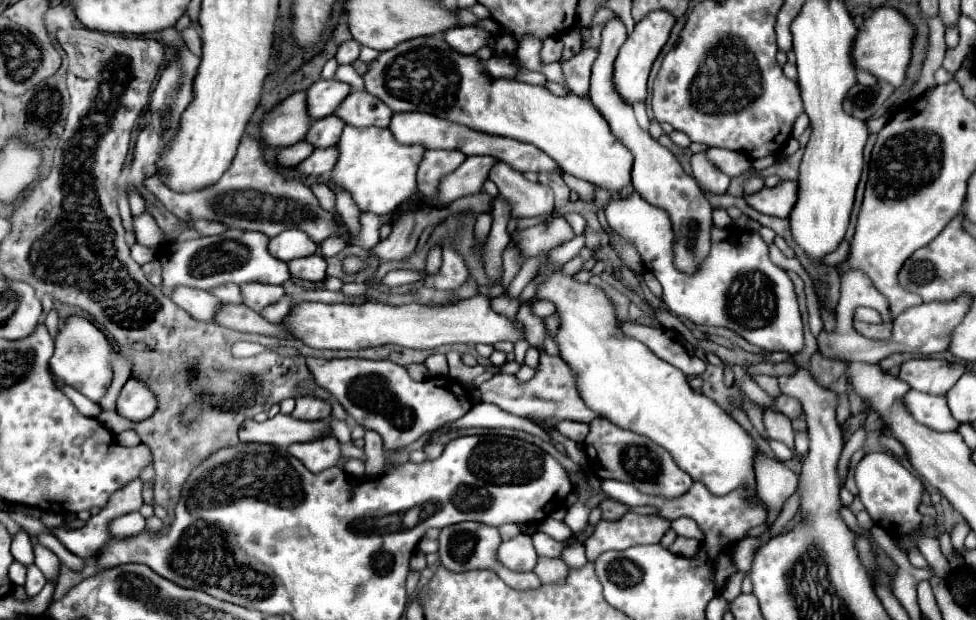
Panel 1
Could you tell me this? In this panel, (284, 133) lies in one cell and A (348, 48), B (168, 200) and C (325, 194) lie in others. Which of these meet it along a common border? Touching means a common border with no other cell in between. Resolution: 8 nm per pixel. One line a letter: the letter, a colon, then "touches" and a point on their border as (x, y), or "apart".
A: apart
B: touches (261, 141)
C: apart

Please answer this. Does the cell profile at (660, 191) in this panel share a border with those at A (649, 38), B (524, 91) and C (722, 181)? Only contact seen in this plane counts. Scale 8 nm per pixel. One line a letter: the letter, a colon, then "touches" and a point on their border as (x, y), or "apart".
A: touches (612, 74)
B: touches (614, 133)
C: touches (698, 183)

